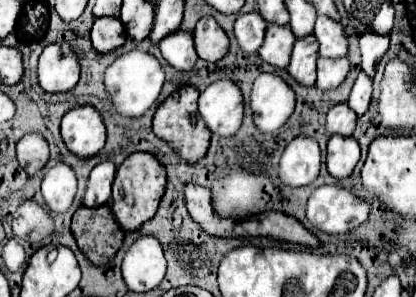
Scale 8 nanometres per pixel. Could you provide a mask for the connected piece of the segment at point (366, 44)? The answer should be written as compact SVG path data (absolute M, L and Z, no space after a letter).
M365 30L365 32L361 34L359 46L361 46L361 56L363 56L361 70L363 70L365 74L369 74L369 76L375 76L377 64L379 64L379 60L383 58L383 54L385 54L387 48L389 48L389 36L381 36L381 34L377 34L377 32Z

